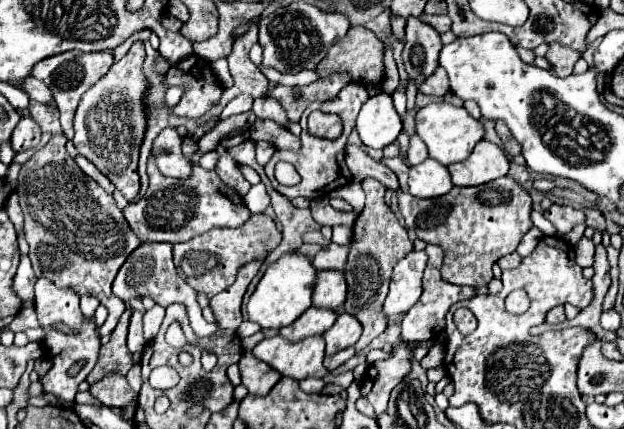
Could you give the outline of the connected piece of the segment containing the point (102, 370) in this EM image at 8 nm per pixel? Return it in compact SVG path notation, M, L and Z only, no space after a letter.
M126 308L118 326L114 328L110 342L100 348L100 360L94 366L94 370L88 374L88 384L92 386L94 382L100 382L106 374L124 374L132 368L132 354L126 348L126 332L128 332L128 320L130 320L132 310Z

